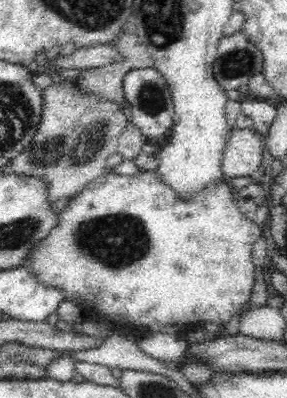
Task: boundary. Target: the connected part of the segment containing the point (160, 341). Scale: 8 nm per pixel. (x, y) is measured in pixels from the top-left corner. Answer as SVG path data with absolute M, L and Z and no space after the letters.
M156 334L150 338L136 337L136 343L150 356L172 365L183 359L188 343L179 335Z

